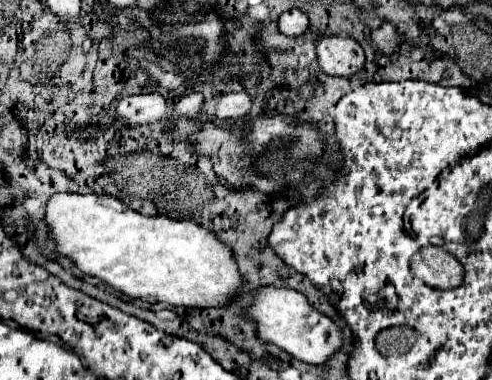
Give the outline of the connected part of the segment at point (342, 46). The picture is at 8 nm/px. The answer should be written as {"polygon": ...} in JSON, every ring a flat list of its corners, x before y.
{"polygon":[[324,37,316,51,320,69,328,75,350,77,364,67,364,51,352,37]]}

